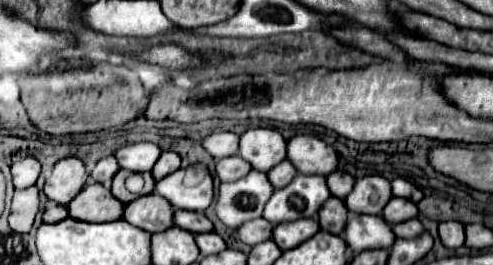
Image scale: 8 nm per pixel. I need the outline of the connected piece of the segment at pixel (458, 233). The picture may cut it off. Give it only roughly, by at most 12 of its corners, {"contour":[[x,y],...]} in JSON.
{"contour":[[440,223],[440,239],[448,249],[464,245],[464,225]]}

